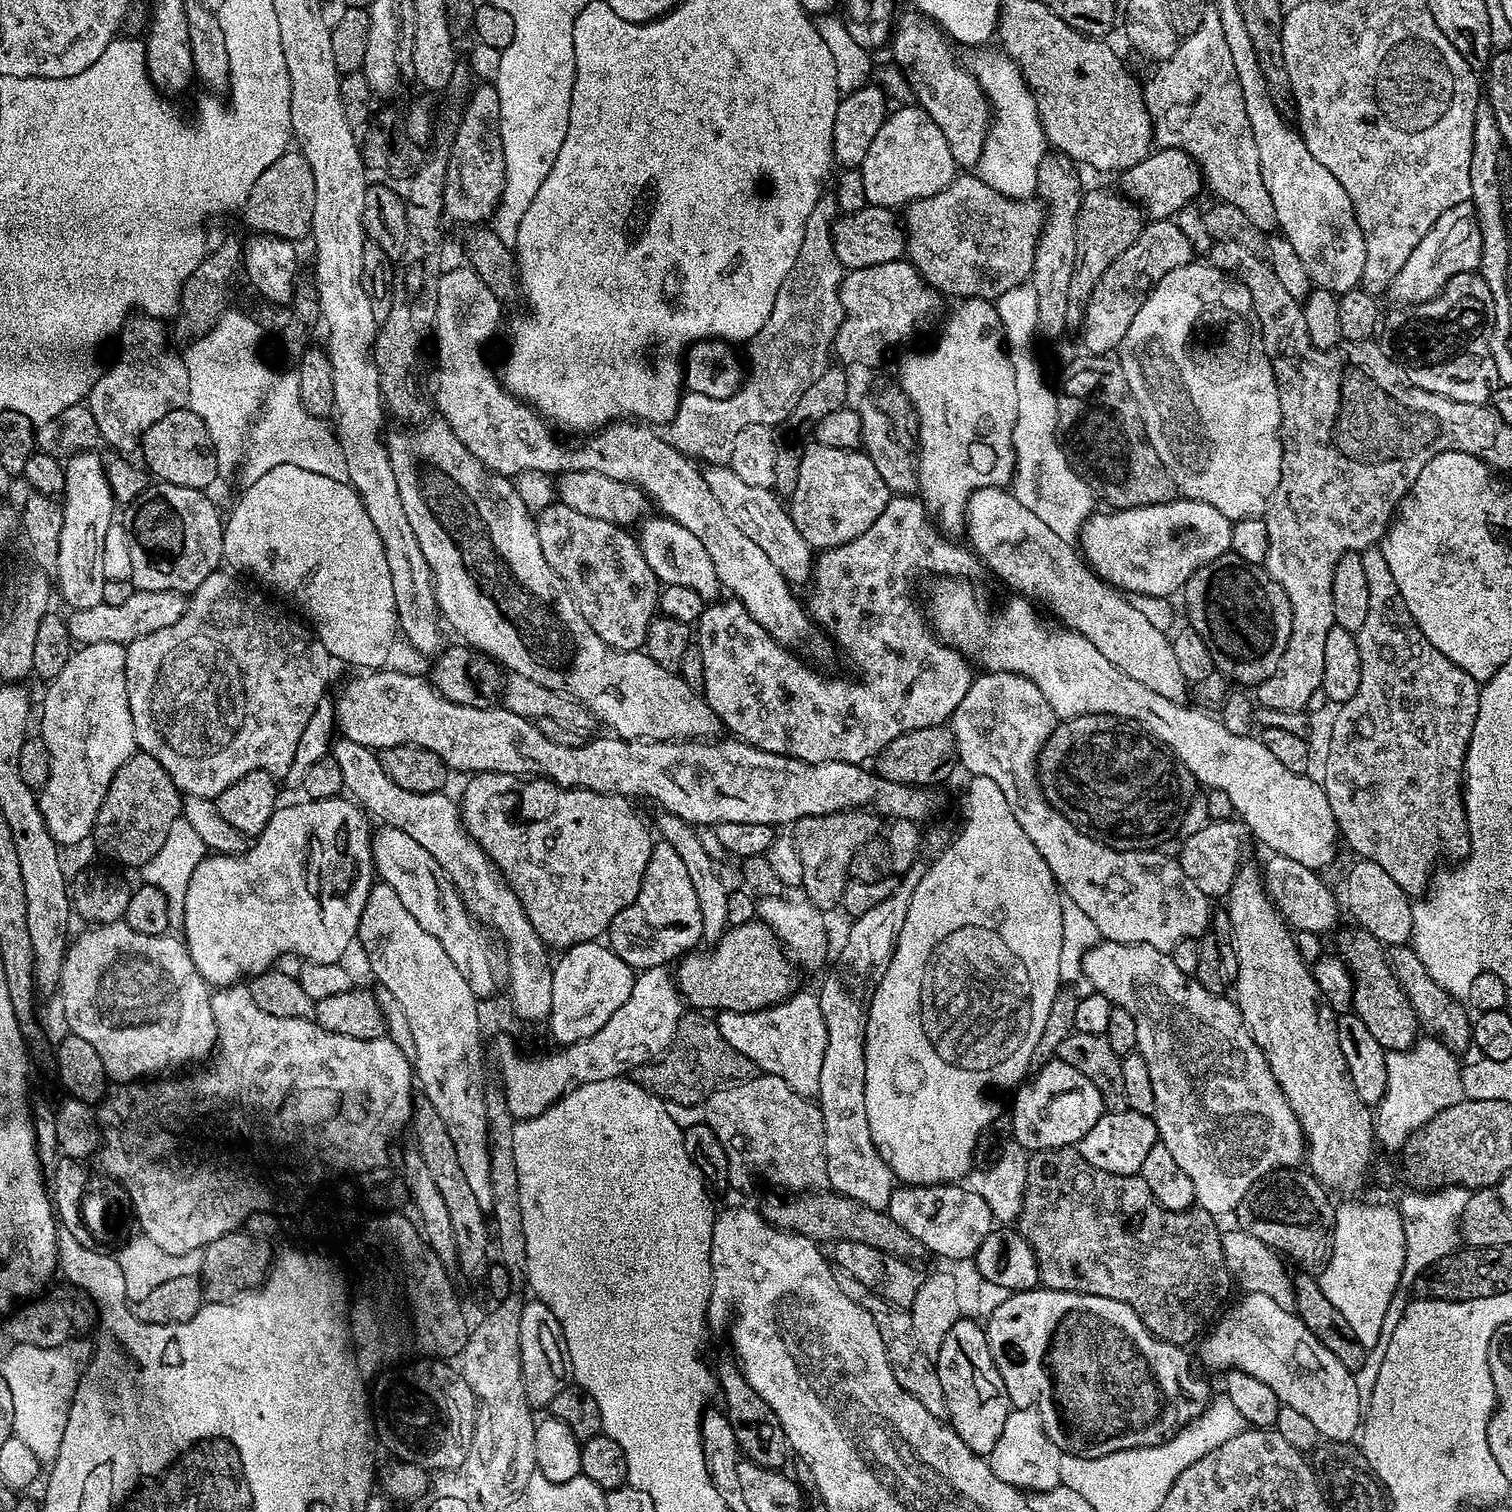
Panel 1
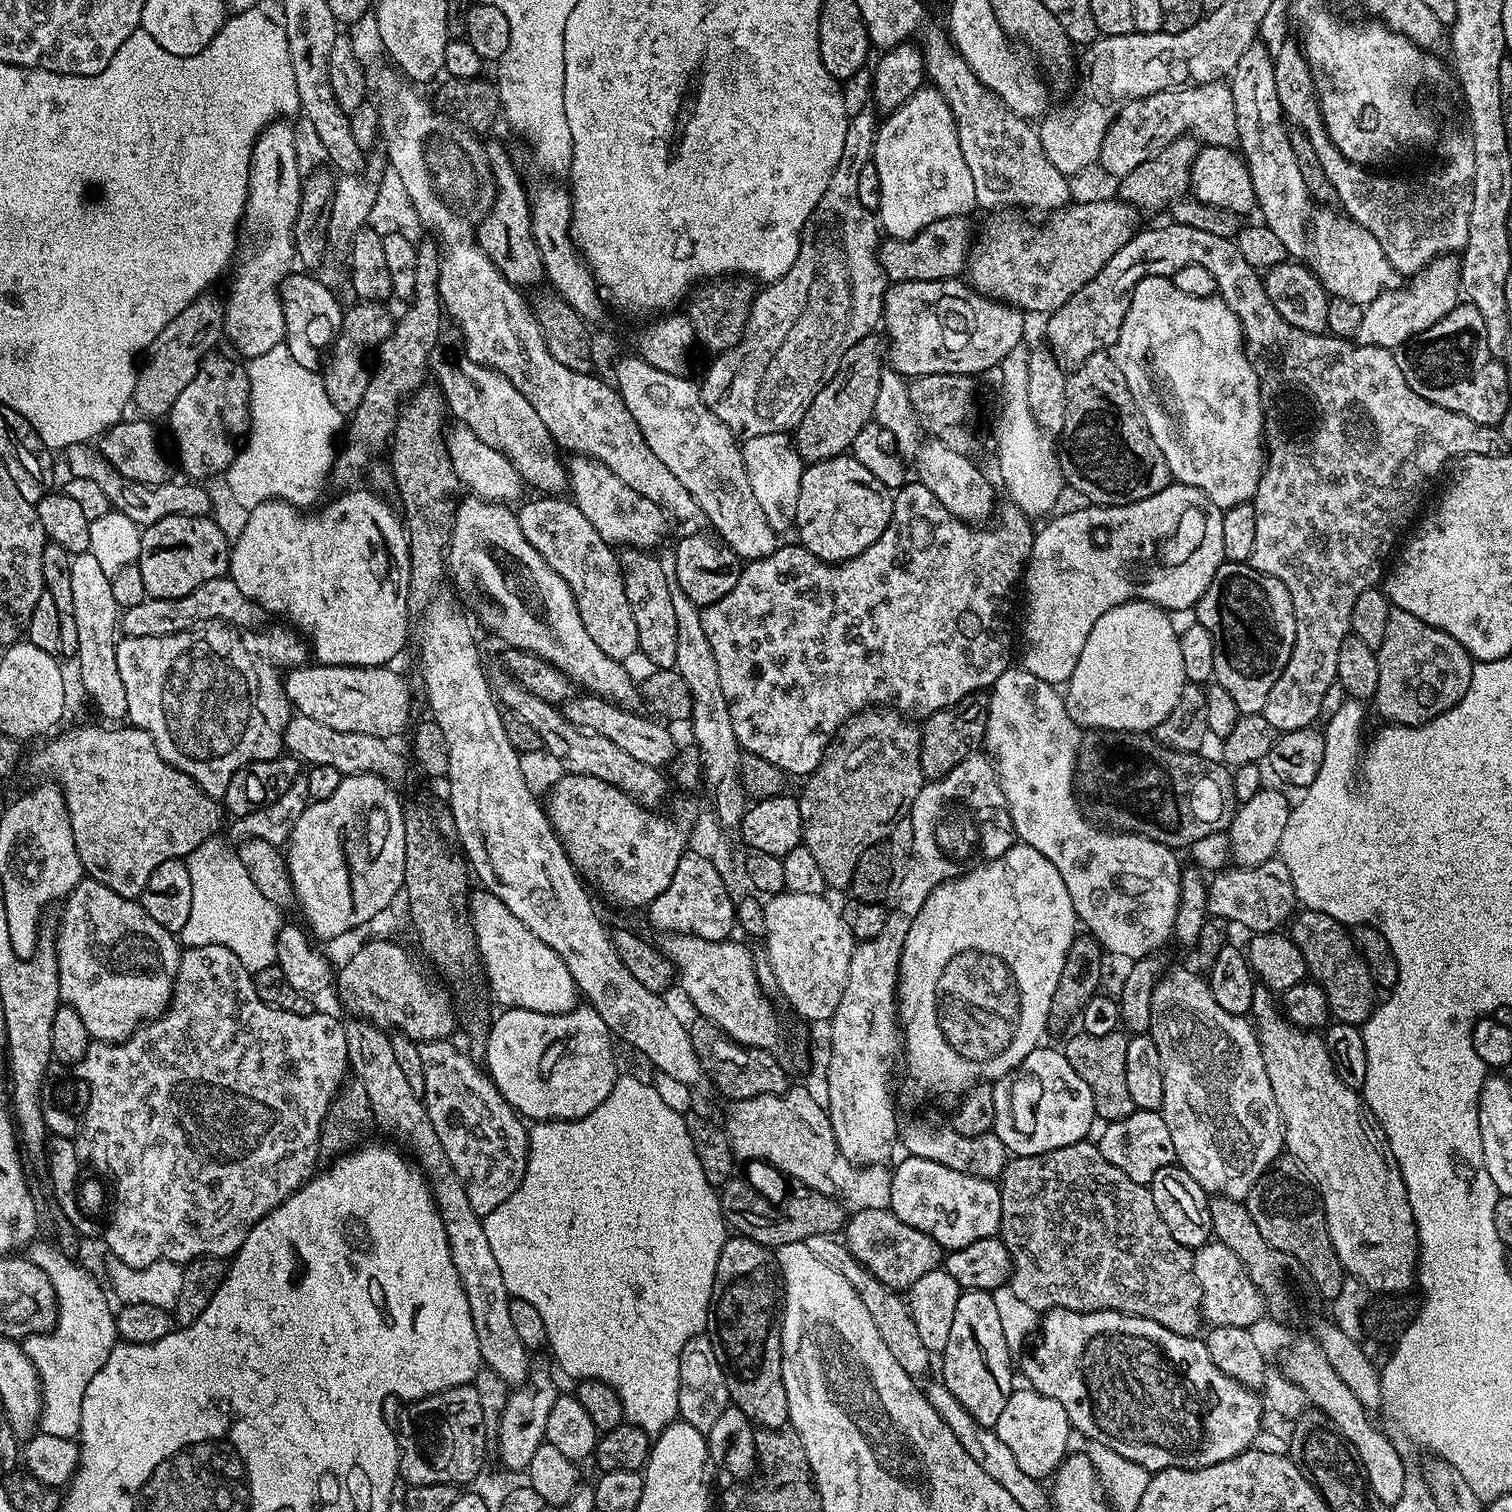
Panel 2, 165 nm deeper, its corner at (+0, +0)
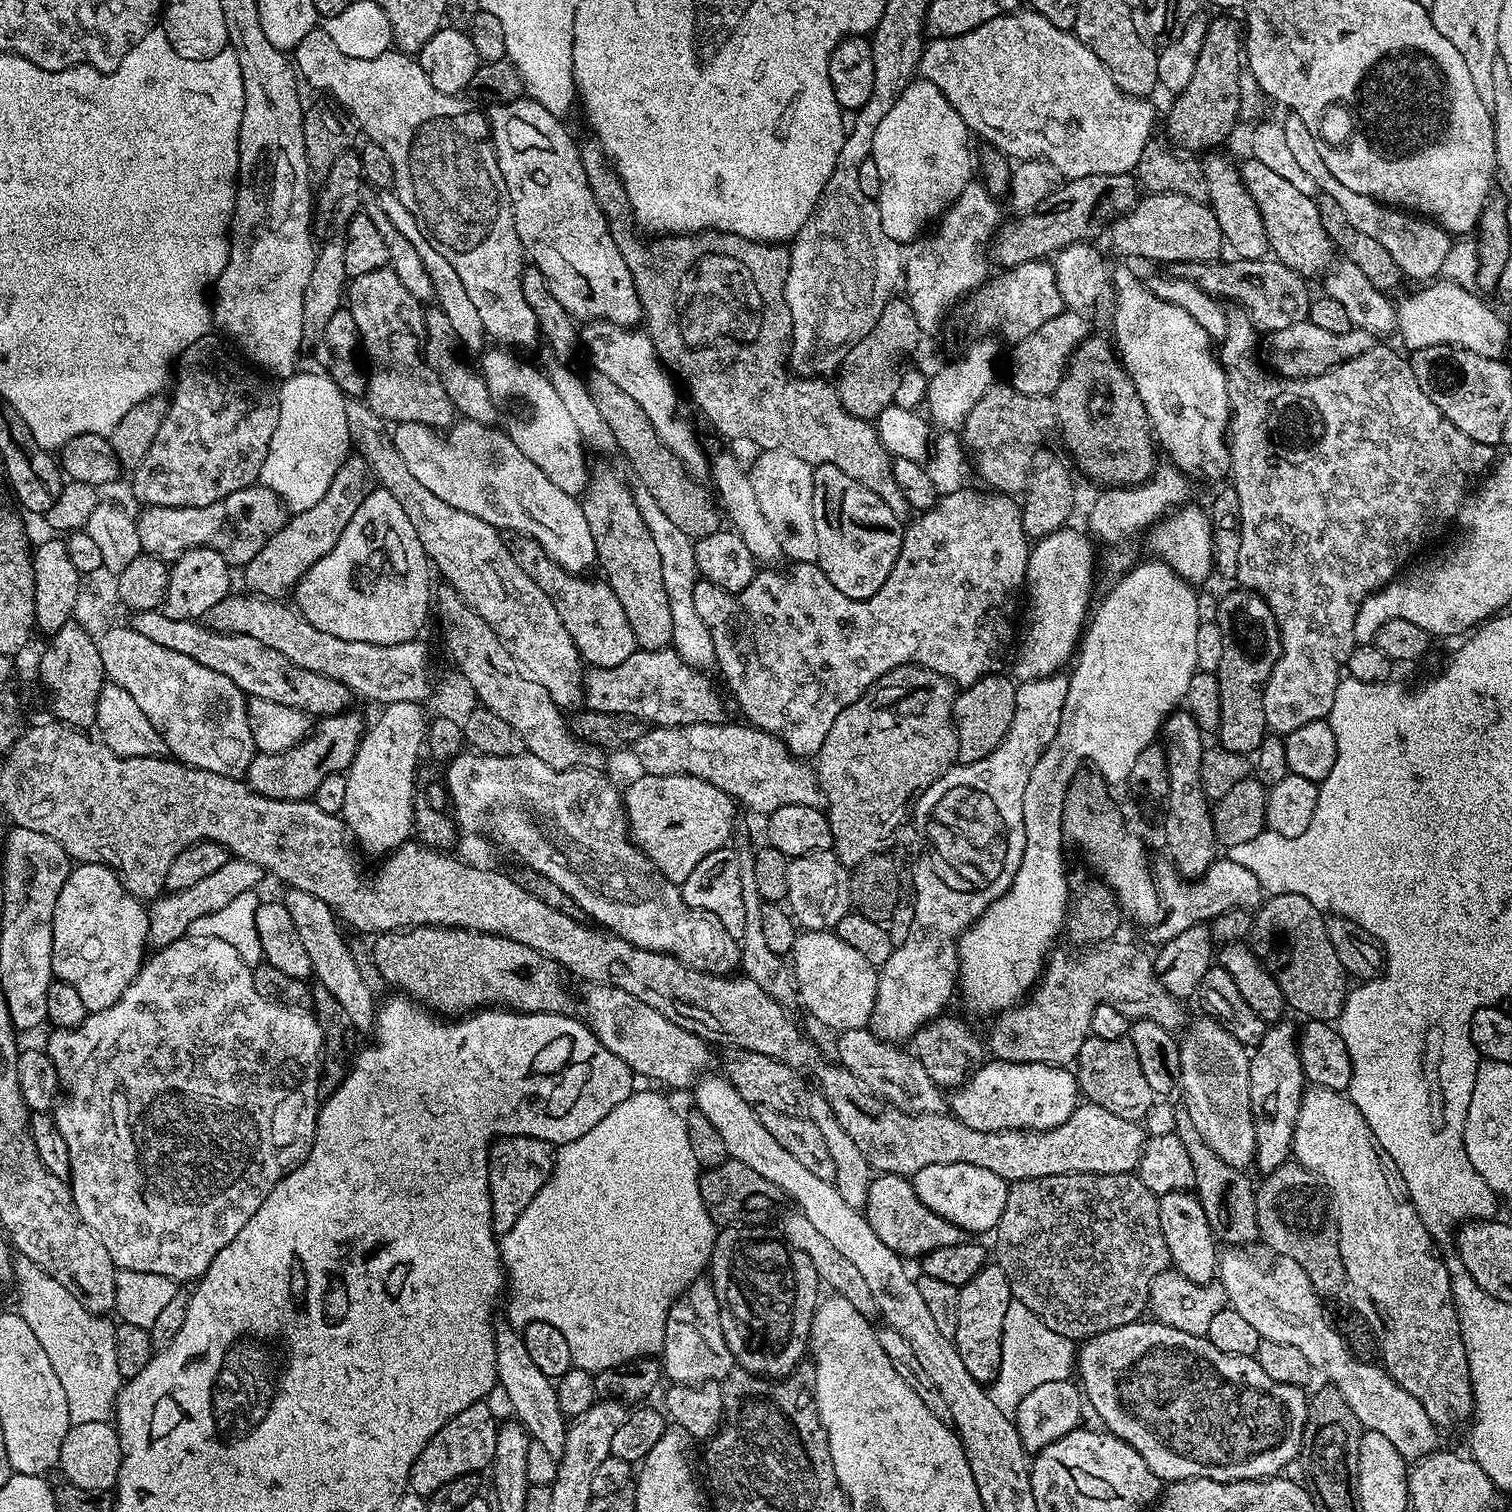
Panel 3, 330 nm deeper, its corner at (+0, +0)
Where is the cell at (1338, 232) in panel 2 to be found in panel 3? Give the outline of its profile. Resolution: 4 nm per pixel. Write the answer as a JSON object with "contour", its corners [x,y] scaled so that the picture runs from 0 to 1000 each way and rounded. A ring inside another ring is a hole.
{"contour":[[[955,184],[937,190],[939,191],[935,196],[923,199],[925,220],[929,222],[932,231],[958,228],[962,230],[972,231],[986,238],[993,238],[996,235],[999,228],[997,214],[980,198],[972,193],[972,190]]]}

